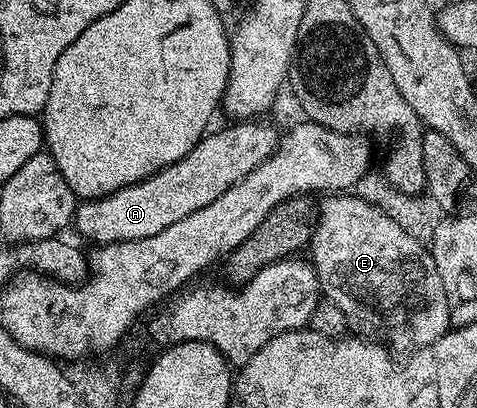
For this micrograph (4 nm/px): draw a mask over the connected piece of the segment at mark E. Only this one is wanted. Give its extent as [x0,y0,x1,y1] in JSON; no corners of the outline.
[308,194,450,353]

